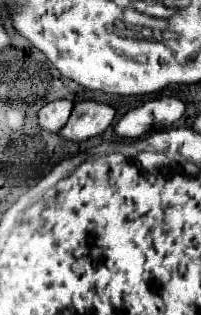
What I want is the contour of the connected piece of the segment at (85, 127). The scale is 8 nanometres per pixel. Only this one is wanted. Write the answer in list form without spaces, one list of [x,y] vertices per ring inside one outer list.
[[[94,100],[78,102],[72,110],[68,124],[60,130],[60,136],[72,142],[82,142],[86,138],[102,134],[112,120],[116,118],[116,110],[108,104],[100,104]]]

